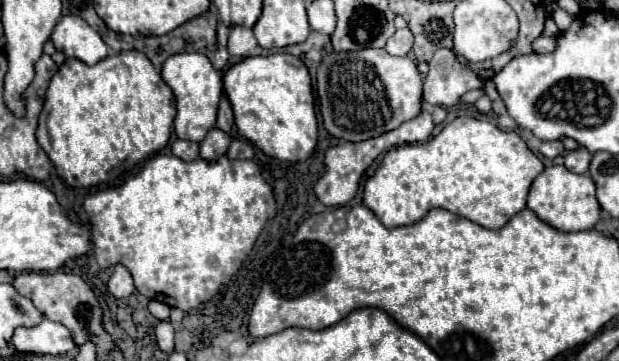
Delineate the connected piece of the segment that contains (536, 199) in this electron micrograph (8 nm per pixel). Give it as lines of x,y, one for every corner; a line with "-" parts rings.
550,166
546,168
534,182
528,194
526,206
536,212
540,220
562,230
562,232
578,232
590,230
600,220
602,208
596,200
596,182
590,174
570,172
566,166

